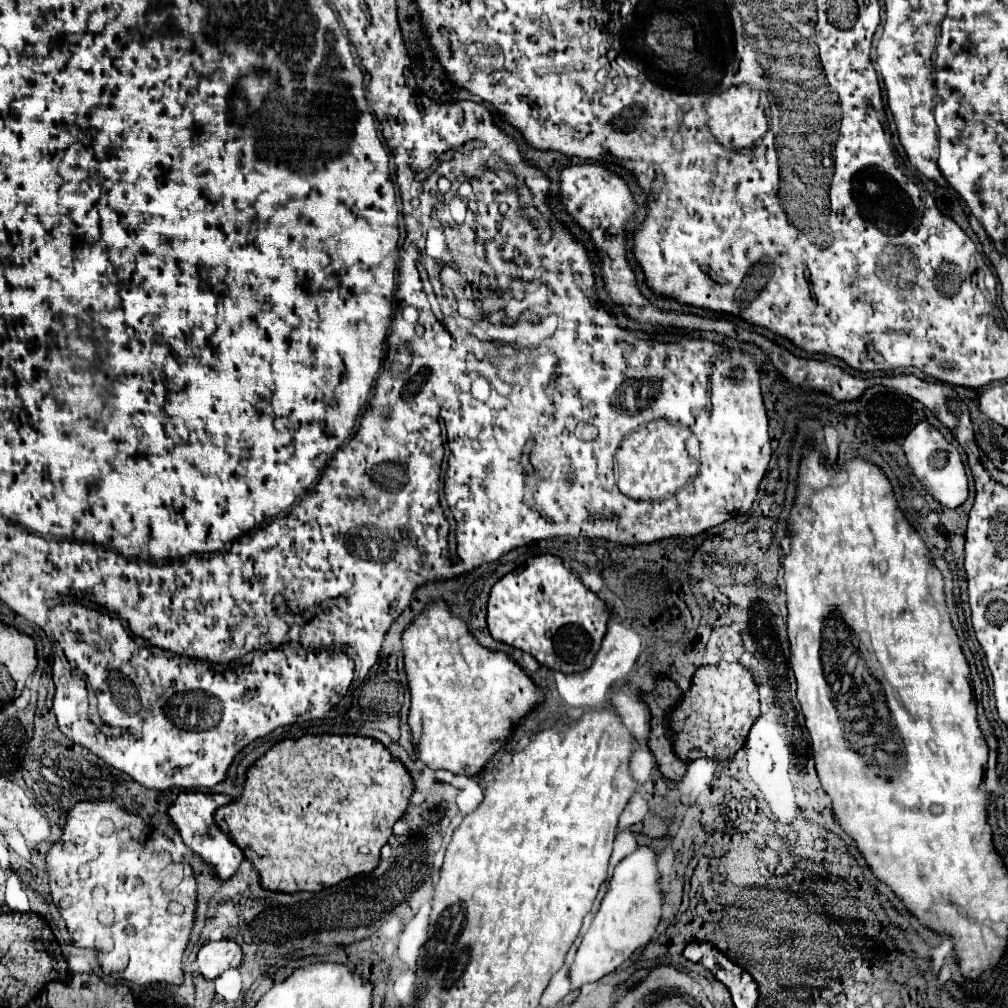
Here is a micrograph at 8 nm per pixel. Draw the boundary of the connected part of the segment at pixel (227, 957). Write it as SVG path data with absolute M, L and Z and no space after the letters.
M228 939L210 941L200 947L196 961L204 979L216 979L224 971L232 967L240 967L242 951L234 941L228 941Z

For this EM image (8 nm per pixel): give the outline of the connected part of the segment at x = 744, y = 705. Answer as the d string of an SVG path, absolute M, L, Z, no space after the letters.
M716 663L704 665L694 673L692 687L682 695L680 705L668 719L674 731L674 751L682 761L710 757L714 761L732 759L744 747L746 735L754 721L760 717L760 695L754 673L742 663Z

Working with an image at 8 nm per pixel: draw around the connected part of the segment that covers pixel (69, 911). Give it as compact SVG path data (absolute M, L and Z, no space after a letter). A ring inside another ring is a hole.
M82 801L82 803L76 803L72 807L72 811L68 813L68 823L64 827L64 835L48 851L46 863L48 863L48 877L50 877L52 899L58 905L62 919L66 921L66 927L70 931L72 943L78 945L78 947L84 947L84 949L94 949L98 953L98 961L100 961L102 971L106 975L112 975L114 979L130 981L130 983L136 983L136 985L150 985L150 983L158 983L158 981L180 985L184 981L182 979L182 953L186 949L186 943L188 943L188 937L190 937L190 929L192 929L192 921L194 921L194 911L196 911L196 879L192 875L190 865L186 863L186 857L180 855L180 851L174 847L174 843L170 839L166 839L158 829L146 825L140 817L120 809L116 803ZM98 885L106 887L106 897L102 897L102 899L92 895L92 889L98 887Z

